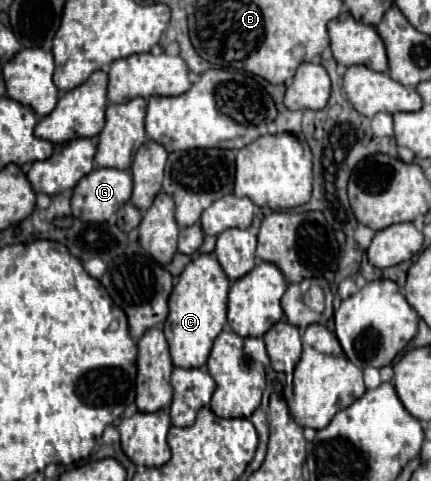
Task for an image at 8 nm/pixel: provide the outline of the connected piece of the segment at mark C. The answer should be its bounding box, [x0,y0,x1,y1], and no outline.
[163,254,229,368]

